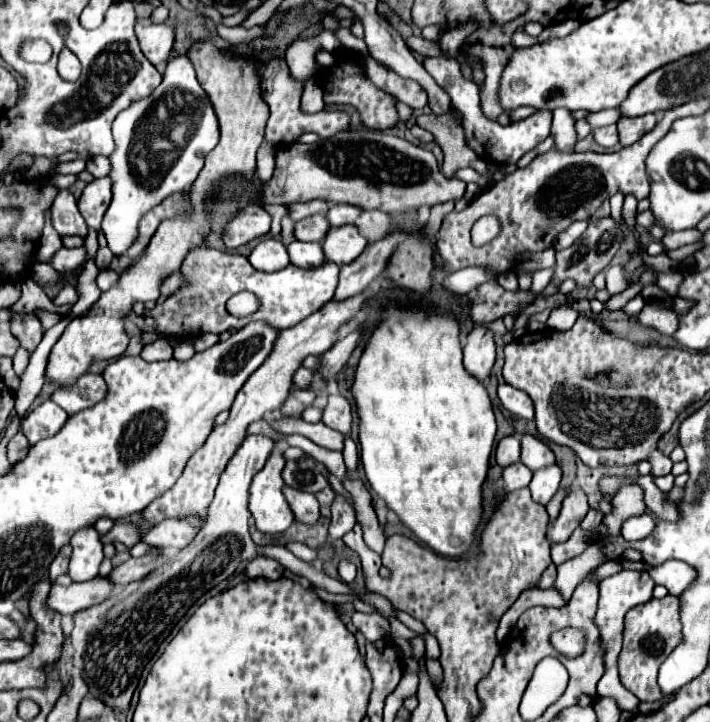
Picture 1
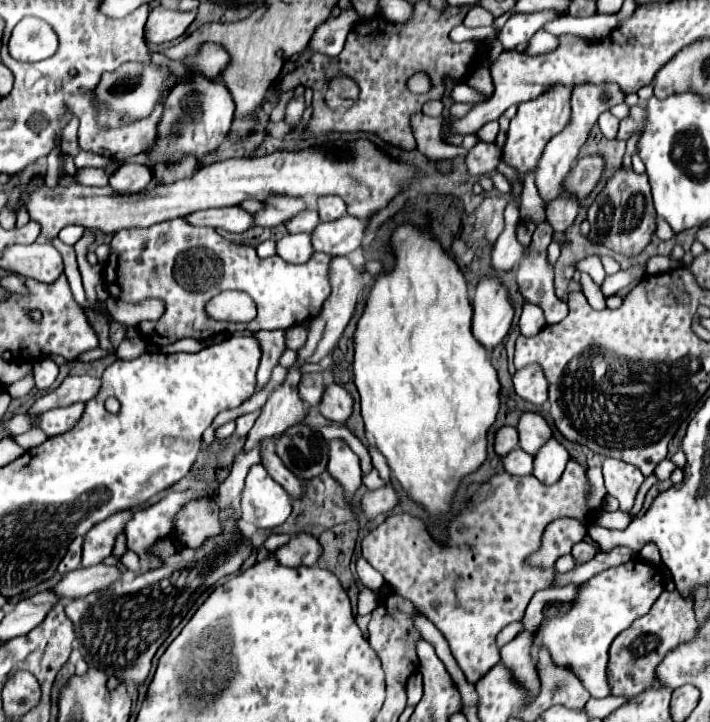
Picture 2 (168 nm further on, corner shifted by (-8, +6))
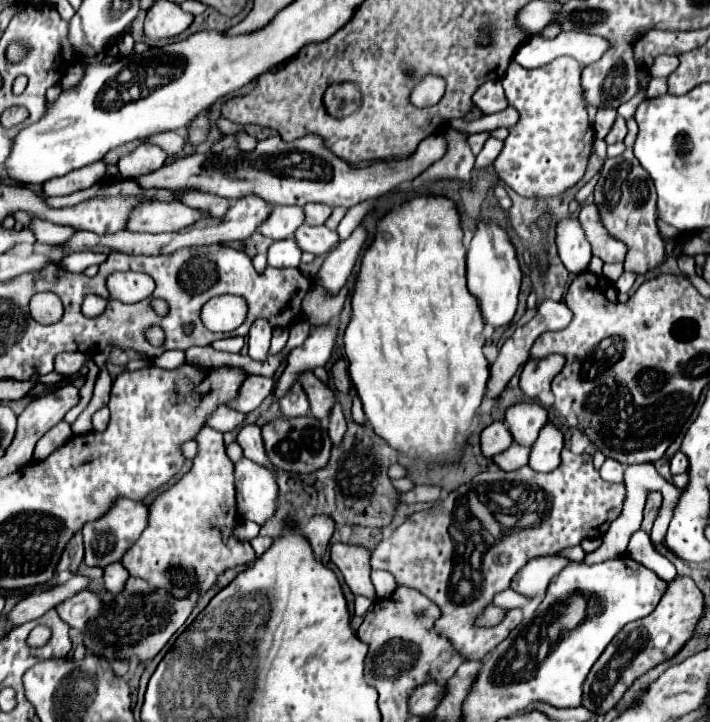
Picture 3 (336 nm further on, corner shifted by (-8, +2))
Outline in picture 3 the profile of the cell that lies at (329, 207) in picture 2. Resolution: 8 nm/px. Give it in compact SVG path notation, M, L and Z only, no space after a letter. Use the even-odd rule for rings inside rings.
M309 203L303 207L303 211L305 211L305 223L323 225L333 209L329 205L323 205L323 203Z

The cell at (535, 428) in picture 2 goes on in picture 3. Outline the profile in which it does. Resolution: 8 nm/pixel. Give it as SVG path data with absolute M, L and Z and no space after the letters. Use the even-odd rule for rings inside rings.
M515 403L515 405L511 405L511 407L505 411L505 423L507 423L507 427L509 427L515 443L531 447L533 441L535 441L537 435L539 435L539 429L547 423L547 411L545 411L539 403Z

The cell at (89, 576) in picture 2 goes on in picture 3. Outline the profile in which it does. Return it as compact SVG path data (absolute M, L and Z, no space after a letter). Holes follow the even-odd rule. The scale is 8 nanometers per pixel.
M73 575L67 583L47 589L47 591L37 591L25 599L21 599L11 611L9 617L13 617L13 629L17 629L17 625L23 625L27 621L33 621L37 617L41 617L43 613L47 613L49 609L57 607L61 601L65 601L67 597L73 597L77 591L83 591L87 587L87 579Z

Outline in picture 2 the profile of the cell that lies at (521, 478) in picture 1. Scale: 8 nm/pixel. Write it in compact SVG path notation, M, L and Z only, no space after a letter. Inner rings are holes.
M513 449L513 453L503 457L503 467L507 473L511 475L531 475L533 473L533 457L529 457L529 453L525 453L523 449Z

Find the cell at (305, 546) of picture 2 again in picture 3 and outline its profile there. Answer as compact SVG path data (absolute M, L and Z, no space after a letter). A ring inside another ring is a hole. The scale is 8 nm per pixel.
M313 517L307 521L307 525L301 527L301 531L307 535L315 557L321 559L323 553L327 551L327 545L329 545L329 539L335 531L335 525L333 525L331 517Z

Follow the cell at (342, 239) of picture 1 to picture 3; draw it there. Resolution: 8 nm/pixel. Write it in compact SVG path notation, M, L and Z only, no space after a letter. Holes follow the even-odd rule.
M301 225L295 233L295 241L301 251L309 251L313 255L321 255L333 249L333 245L339 241L339 235L325 225L311 227L311 225Z

